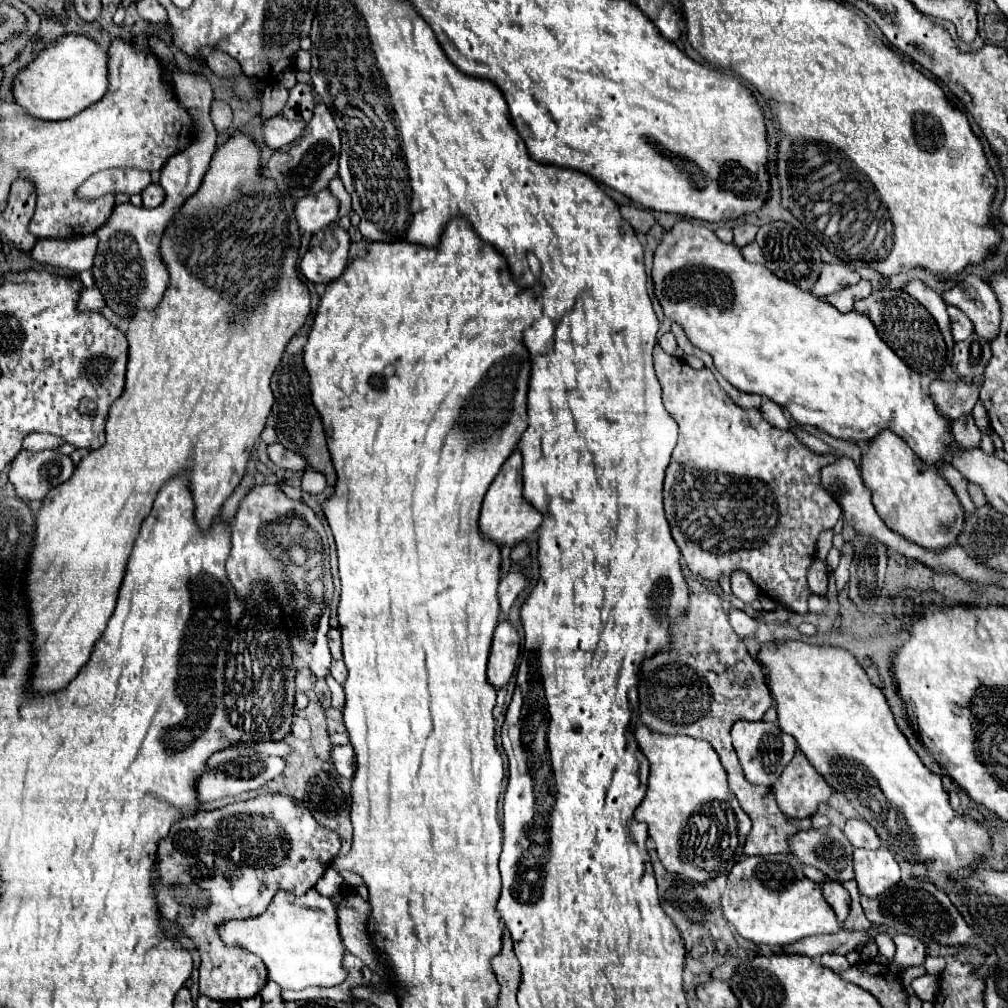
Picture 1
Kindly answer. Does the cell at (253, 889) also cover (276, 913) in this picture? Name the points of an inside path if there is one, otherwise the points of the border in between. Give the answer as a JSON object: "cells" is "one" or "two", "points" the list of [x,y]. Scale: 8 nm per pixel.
{"cells":"two","points":[[230,922],[231,920],[246,920],[247,918],[254,918],[264,914],[279,890],[286,890],[295,896],[305,895],[309,891]]}

